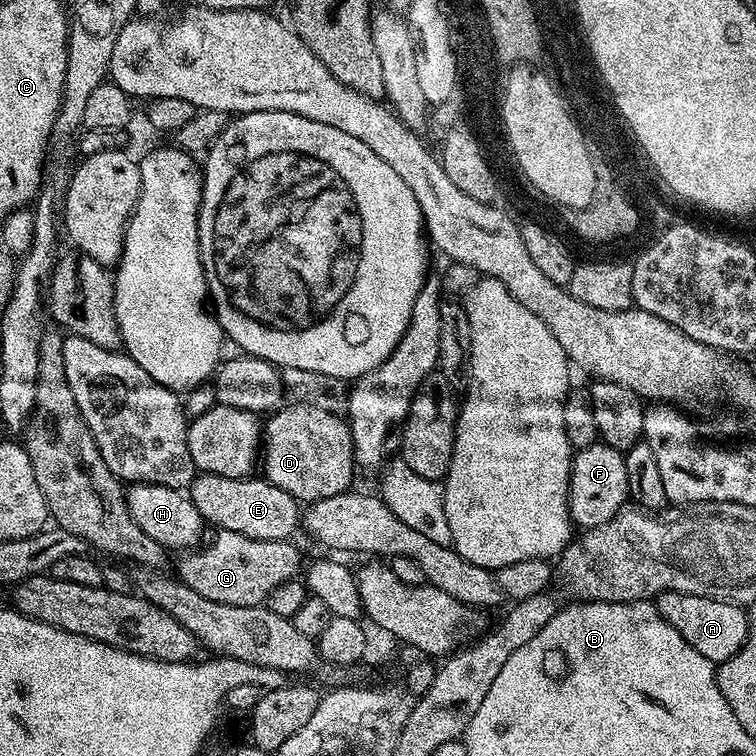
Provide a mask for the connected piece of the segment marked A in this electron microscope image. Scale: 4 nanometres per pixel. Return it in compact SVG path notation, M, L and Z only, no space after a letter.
M664 592L654 600L658 614L698 650L706 659L719 662L729 660L740 648L748 637L748 613L739 604L727 604L701 596L687 596L681 592Z

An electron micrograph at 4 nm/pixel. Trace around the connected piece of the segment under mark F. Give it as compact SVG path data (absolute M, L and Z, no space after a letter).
M597 442L579 449L572 457L572 473L568 483L568 509L577 529L587 530L610 522L629 503L624 453L609 444Z

